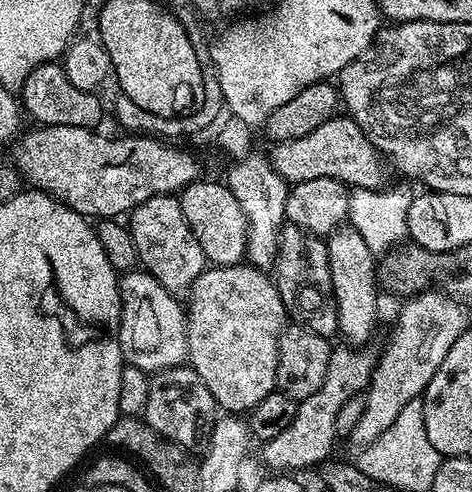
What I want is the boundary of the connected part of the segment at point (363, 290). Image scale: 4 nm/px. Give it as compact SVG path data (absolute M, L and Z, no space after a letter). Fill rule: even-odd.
M346 225L329 236L326 248L332 269L332 289L338 306L338 330L350 345L366 345L378 323L380 284L376 274L376 256L364 245L364 237Z

